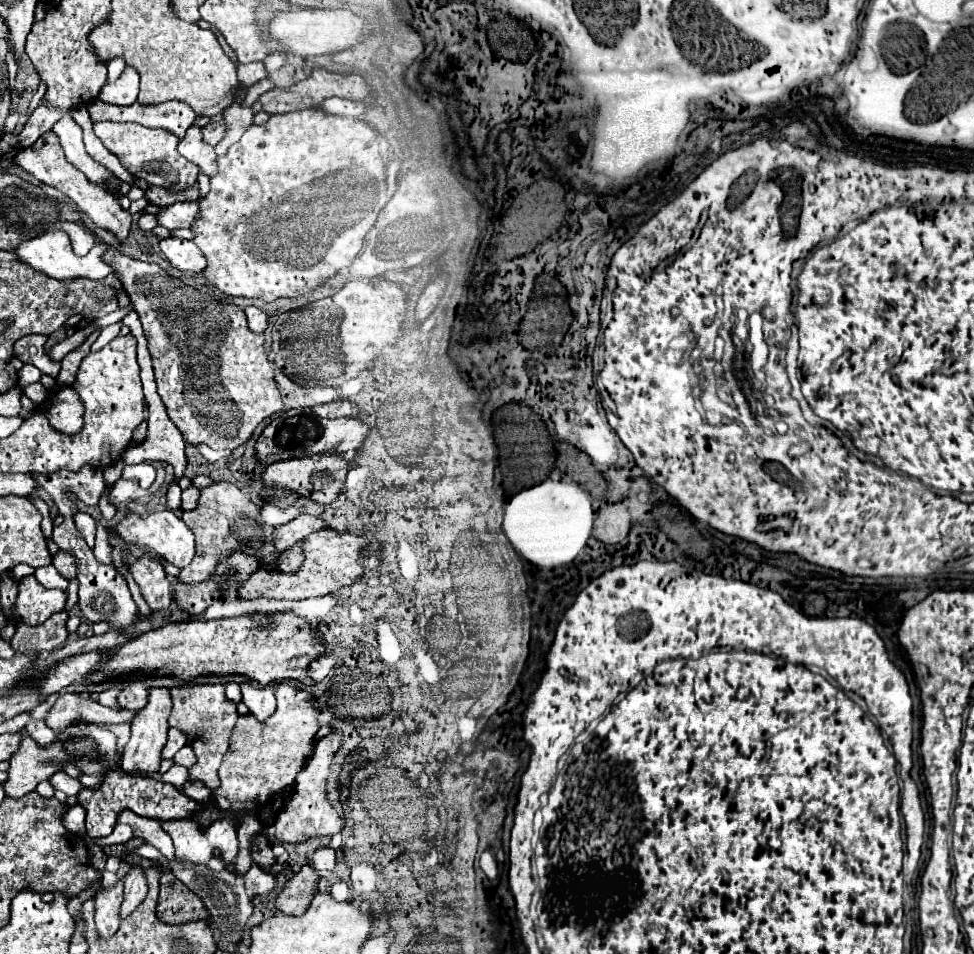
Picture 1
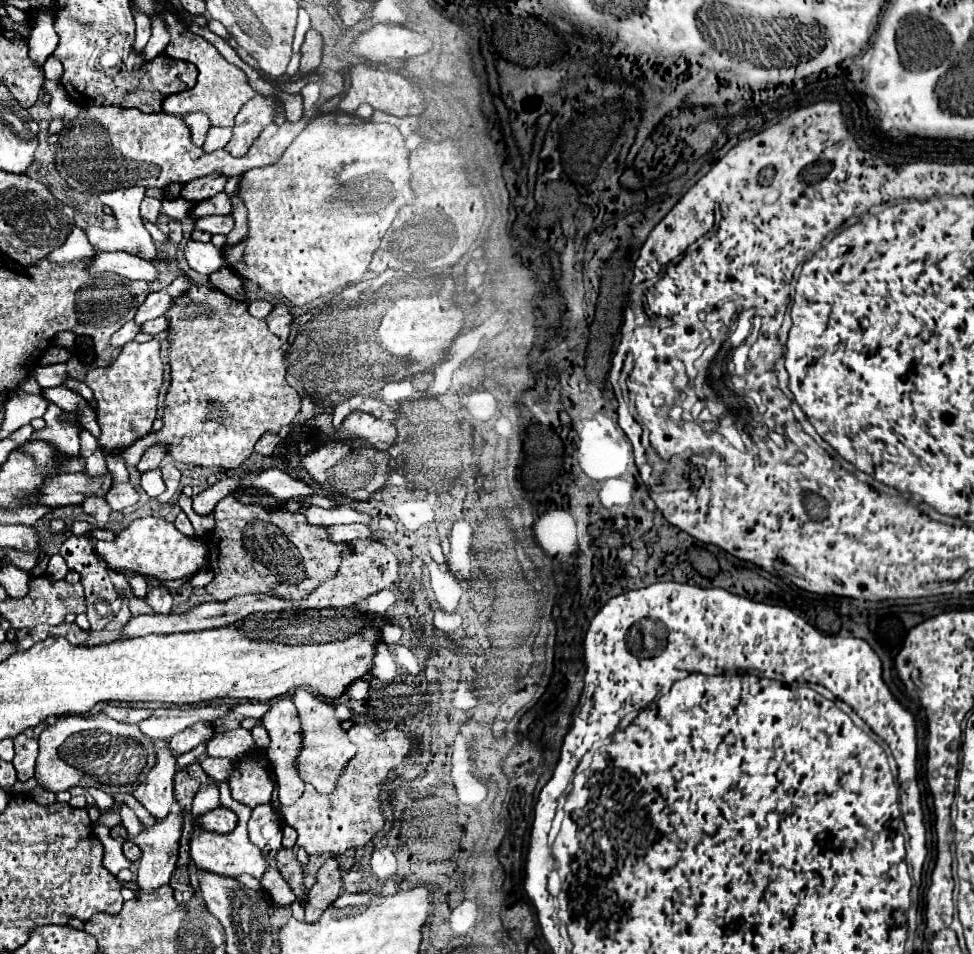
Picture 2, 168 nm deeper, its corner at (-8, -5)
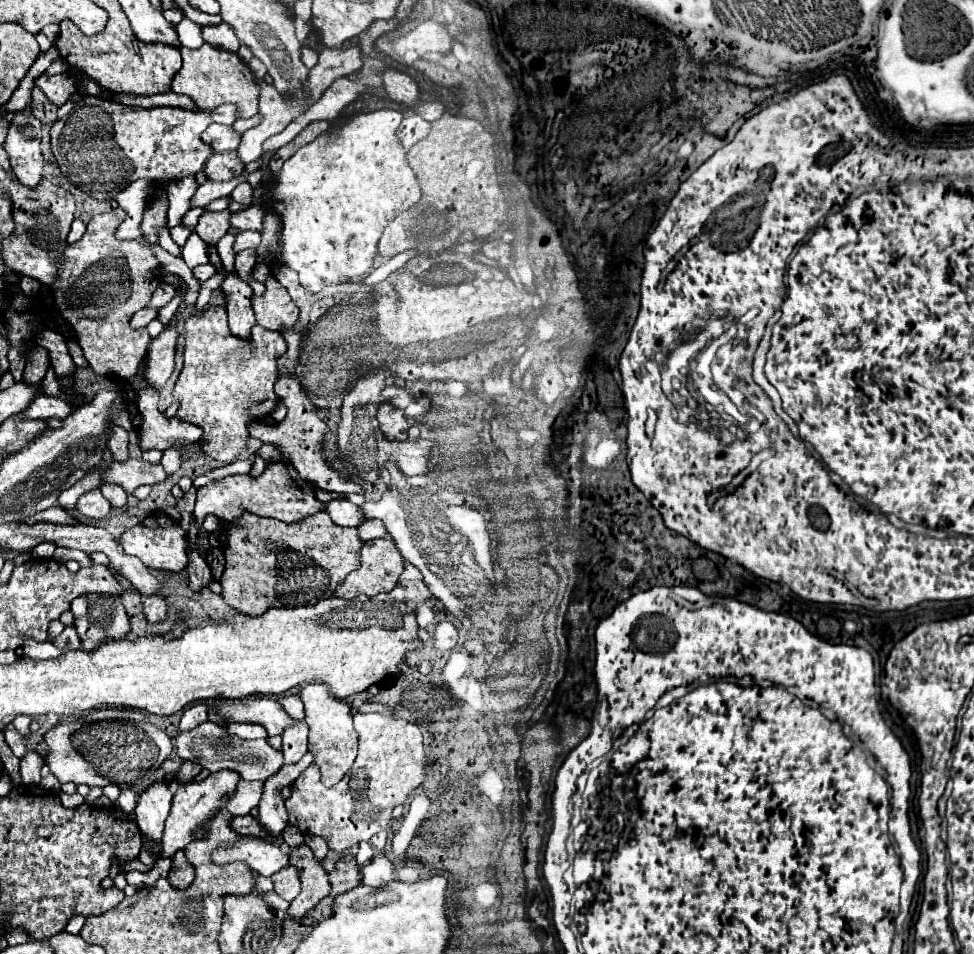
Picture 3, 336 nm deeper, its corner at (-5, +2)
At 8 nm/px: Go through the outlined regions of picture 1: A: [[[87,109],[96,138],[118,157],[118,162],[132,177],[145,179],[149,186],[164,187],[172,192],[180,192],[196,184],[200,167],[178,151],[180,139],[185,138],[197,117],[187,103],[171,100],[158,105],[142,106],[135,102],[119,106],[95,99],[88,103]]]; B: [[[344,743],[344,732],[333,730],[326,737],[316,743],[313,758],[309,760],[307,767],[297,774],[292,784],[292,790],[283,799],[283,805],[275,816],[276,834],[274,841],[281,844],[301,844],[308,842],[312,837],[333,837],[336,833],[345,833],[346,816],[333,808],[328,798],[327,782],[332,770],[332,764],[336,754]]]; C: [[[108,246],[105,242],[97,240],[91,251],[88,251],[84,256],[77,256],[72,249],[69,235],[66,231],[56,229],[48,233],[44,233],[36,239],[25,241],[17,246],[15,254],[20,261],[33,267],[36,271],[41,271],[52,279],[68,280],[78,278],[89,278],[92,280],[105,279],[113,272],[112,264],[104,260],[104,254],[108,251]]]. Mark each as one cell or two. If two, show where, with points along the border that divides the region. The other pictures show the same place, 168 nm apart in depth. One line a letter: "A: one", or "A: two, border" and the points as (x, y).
A: two, border (92, 122), (98, 119), (112, 119), (167, 128), (179, 140)
B: one
C: one

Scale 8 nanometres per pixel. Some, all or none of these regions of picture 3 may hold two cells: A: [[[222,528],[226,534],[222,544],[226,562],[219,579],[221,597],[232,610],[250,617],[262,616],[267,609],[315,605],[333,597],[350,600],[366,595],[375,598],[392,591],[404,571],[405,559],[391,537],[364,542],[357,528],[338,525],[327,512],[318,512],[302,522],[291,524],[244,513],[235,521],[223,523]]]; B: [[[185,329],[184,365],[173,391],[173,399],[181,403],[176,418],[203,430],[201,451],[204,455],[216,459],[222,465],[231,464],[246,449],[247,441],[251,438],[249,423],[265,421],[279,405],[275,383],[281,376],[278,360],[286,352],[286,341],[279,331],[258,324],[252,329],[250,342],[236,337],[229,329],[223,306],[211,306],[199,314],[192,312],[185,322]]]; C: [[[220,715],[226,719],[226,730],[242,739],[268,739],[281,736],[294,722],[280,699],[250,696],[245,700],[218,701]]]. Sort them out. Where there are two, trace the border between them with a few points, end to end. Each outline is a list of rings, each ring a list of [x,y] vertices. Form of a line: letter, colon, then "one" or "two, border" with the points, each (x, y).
A: two, border (365, 542), (358, 551), (360, 560), (358, 567), (334, 590), (335, 596)
B: one
C: two, border (227, 723), (230, 721), (256, 721), (269, 735)

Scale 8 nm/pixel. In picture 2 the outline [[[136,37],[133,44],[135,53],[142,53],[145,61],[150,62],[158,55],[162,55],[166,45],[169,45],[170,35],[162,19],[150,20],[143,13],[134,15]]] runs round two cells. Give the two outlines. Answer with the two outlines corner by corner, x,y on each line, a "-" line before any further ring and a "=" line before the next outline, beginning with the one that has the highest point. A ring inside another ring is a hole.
143,13
134,15
134,20
136,24
136,37
133,49
135,53
142,53
152,34
152,20
148,16
144,16
=
159,17
152,20
152,34
142,52
145,61
153,61
155,57
162,55
166,45
169,45
170,35
165,25

